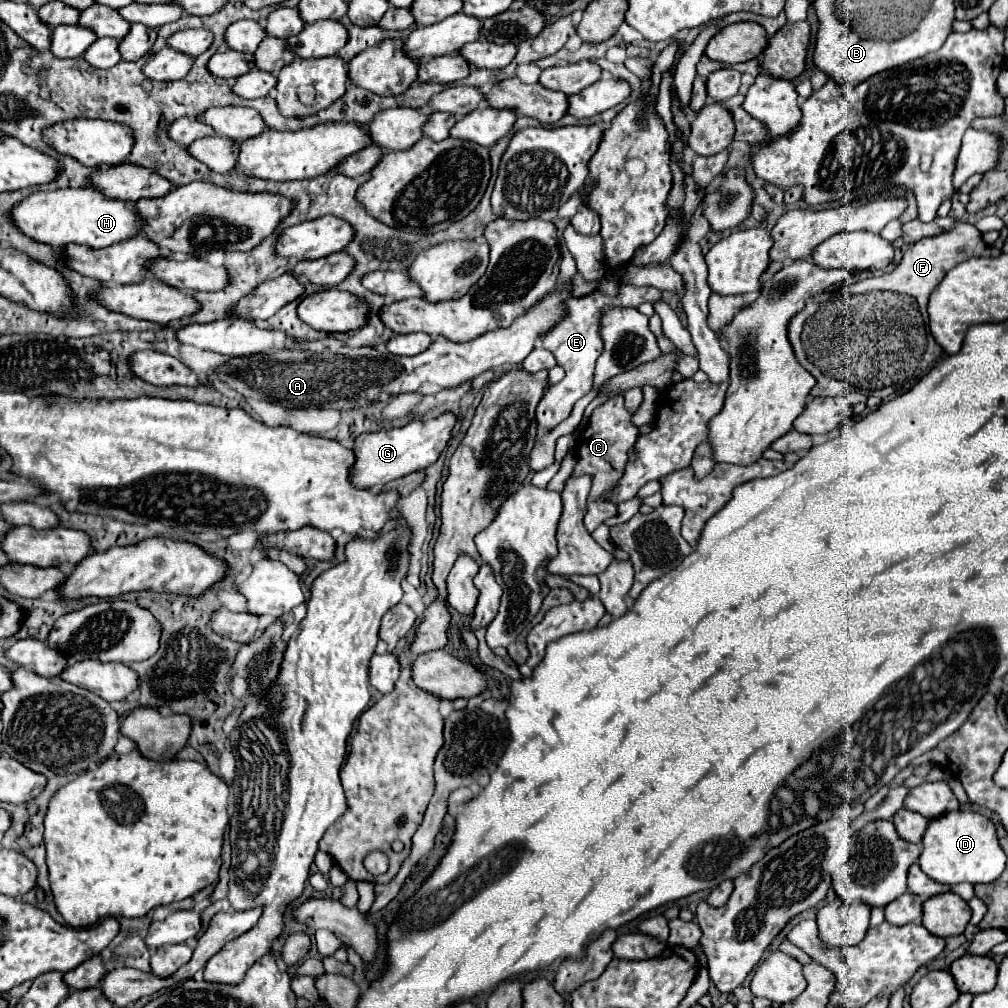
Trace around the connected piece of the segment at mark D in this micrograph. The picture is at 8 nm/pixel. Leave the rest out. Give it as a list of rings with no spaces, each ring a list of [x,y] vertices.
[[[952,810],[928,822],[922,836],[922,854],[918,860],[924,874],[940,884],[958,882],[994,882],[1006,868],[1006,854],[1000,848],[994,822],[980,812]]]

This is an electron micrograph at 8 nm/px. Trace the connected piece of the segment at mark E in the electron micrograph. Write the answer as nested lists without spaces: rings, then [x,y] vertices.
[[[620,282],[618,294],[612,296],[612,298],[608,294],[600,292],[600,290],[594,290],[588,296],[582,296],[582,298],[570,296],[566,300],[566,306],[568,306],[568,312],[570,312],[568,318],[562,320],[562,324],[556,324],[550,330],[550,334],[542,336],[542,340],[540,340],[540,346],[546,348],[548,352],[552,352],[556,356],[556,360],[558,360],[558,366],[562,366],[564,372],[566,372],[564,378],[558,384],[554,384],[544,394],[544,398],[538,404],[536,420],[538,420],[540,428],[552,430],[562,420],[566,420],[570,416],[576,400],[580,400],[590,390],[592,376],[594,376],[594,364],[596,364],[596,360],[598,360],[598,356],[602,354],[602,348],[604,348],[602,336],[600,336],[604,308],[638,308],[644,302],[654,304],[660,298],[662,298],[662,292],[658,288],[652,288],[652,286],[634,286],[634,284]]]

